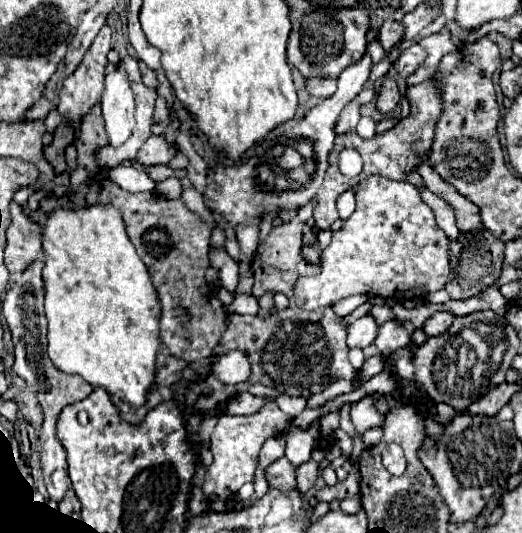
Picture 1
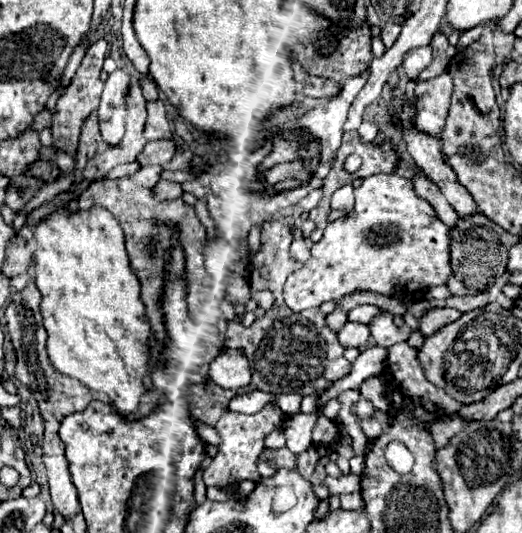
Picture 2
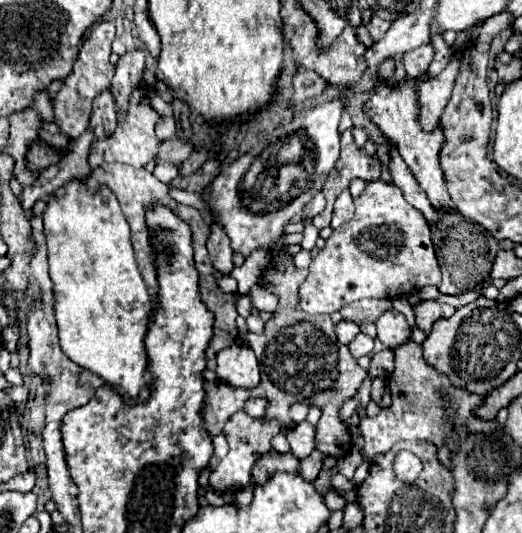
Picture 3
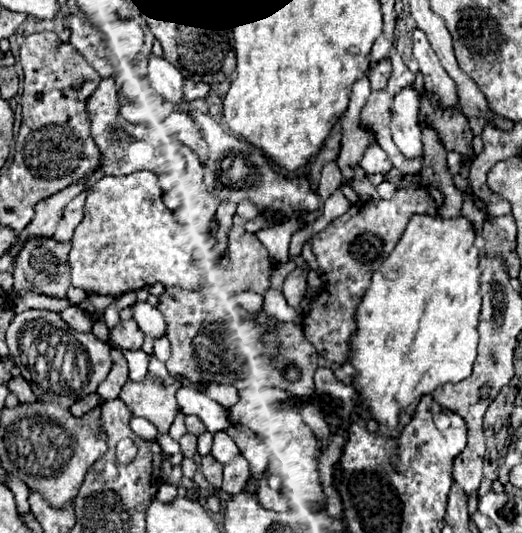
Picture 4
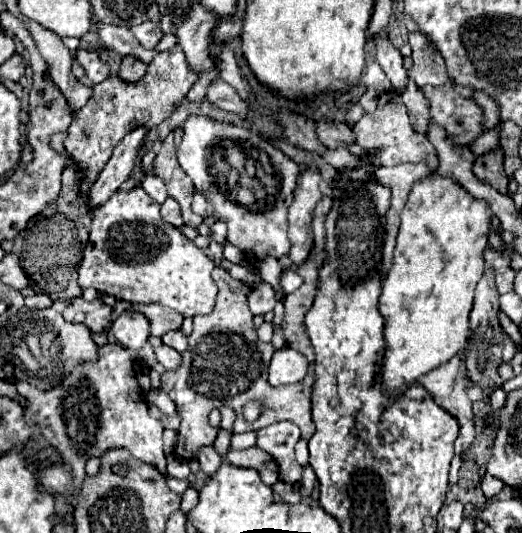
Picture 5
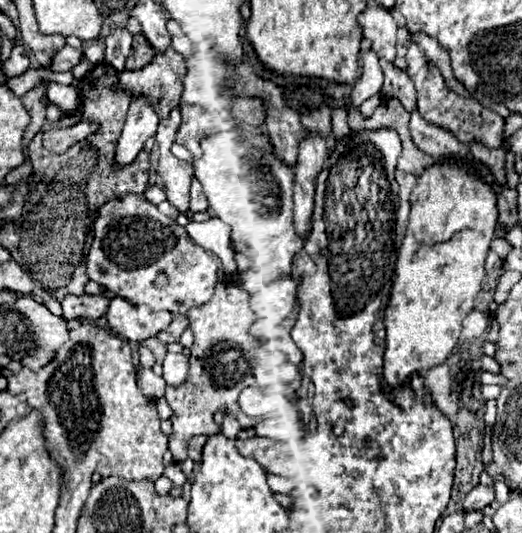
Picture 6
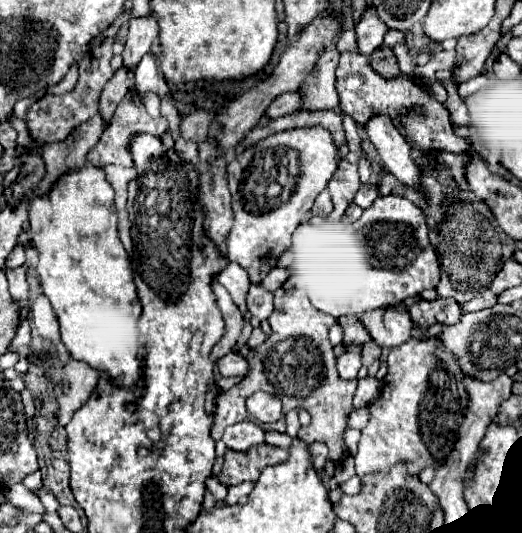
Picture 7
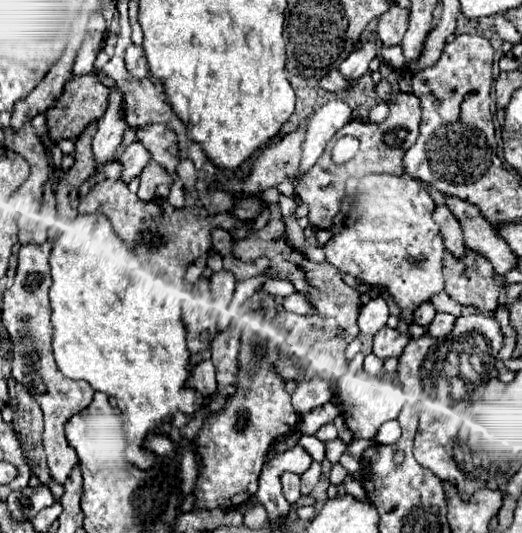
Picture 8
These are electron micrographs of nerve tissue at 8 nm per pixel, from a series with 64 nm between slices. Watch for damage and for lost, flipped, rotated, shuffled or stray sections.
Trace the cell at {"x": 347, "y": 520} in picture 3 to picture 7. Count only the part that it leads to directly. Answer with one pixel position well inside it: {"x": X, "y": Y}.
{"x": 344, "y": 532}

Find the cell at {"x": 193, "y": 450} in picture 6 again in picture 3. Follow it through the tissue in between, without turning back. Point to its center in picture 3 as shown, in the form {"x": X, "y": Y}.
{"x": 310, "y": 468}

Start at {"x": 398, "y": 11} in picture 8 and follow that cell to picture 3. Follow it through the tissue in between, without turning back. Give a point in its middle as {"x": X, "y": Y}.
{"x": 378, "y": 27}

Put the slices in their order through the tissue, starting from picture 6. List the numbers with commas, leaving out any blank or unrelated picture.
6, 7, 5, 3, 2, 1, 4, 8

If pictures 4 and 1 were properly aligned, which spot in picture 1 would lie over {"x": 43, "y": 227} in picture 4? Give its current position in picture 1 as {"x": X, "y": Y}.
{"x": 476, "y": 232}

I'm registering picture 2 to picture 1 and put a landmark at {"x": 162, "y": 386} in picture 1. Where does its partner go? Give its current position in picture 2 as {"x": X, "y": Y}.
{"x": 163, "y": 398}

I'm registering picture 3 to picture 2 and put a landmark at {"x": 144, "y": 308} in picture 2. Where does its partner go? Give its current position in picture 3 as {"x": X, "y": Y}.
{"x": 153, "y": 296}

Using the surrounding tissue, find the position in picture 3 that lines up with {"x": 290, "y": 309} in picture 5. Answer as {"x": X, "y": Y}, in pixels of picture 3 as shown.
{"x": 234, "y": 309}

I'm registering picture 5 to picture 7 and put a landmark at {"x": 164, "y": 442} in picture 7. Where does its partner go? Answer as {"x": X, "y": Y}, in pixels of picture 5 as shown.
{"x": 357, "y": 442}

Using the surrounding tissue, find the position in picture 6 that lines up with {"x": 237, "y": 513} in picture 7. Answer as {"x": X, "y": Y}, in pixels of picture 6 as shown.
{"x": 284, "y": 508}

